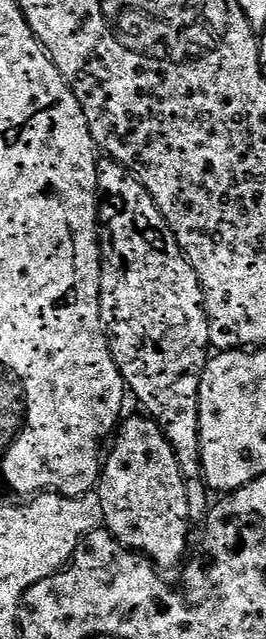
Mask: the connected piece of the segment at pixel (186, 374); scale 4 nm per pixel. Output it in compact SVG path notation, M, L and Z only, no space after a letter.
M109 157L98 164L98 197L102 226L102 276L98 301L102 308L102 326L110 341L110 352L129 394L133 398L135 395L150 410L147 411L149 418L164 425L167 432L182 431L186 423L195 422L199 372L206 366L210 347L210 323L206 319L202 285L167 227L166 218L158 212L148 189L144 189L142 182L121 163Z

